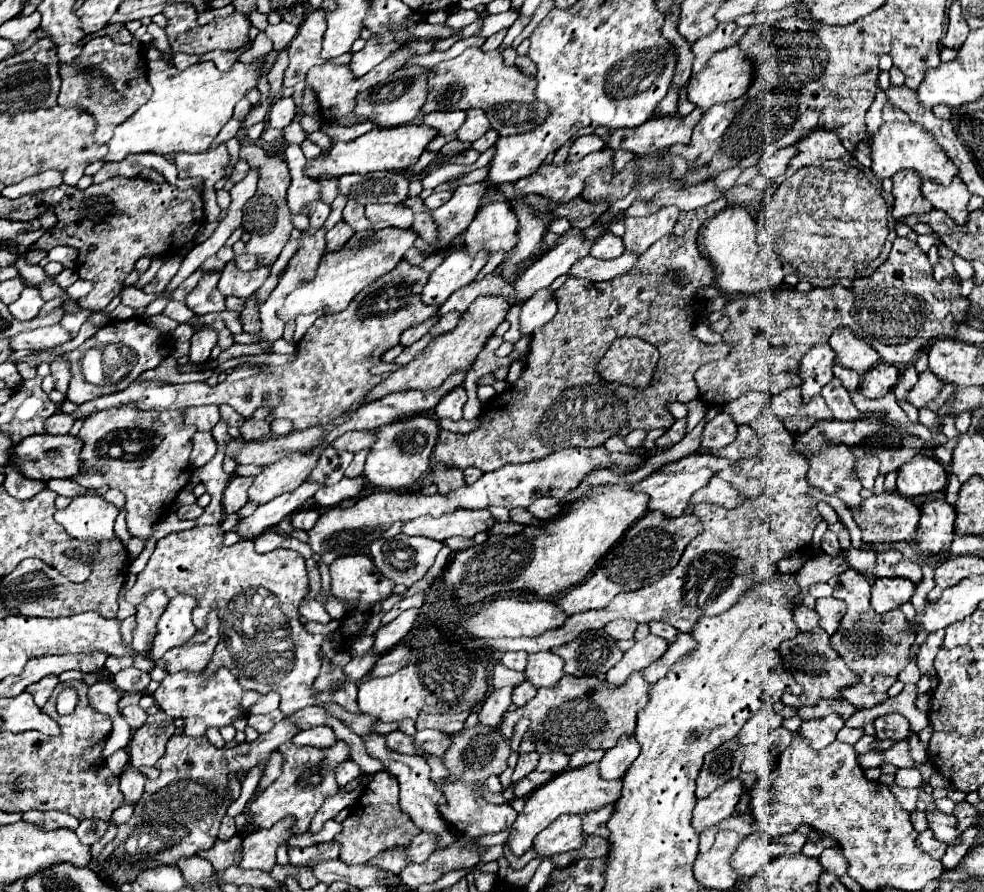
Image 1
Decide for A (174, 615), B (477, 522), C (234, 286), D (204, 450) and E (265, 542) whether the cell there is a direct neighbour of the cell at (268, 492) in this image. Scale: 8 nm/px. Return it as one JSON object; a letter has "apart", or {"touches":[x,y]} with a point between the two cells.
{"A":"apart","B":"apart","C":"apart","D":"apart","E":"apart"}

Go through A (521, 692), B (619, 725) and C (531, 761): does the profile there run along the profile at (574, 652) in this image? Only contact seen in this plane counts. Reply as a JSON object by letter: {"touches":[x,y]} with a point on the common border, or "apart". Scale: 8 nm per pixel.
{"A":"apart","B":{"touches":[580,676]},"C":"apart"}

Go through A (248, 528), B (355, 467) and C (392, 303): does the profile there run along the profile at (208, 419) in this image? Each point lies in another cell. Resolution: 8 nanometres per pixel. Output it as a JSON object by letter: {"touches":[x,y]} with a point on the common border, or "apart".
{"A":"apart","B":"apart","C":{"touches":[202,405]}}

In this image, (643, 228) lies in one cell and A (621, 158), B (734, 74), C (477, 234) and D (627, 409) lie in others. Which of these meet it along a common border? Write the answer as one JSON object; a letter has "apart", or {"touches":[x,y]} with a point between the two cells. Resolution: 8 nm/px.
{"A":"apart","B":"apart","C":"apart","D":{"touches":[663,236]}}

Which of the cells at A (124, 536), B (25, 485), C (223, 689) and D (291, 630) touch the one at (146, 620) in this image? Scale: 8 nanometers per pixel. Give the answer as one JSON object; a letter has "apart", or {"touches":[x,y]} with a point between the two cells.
{"A":"apart","B":"apart","C":"apart","D":{"touches":[150,592]}}

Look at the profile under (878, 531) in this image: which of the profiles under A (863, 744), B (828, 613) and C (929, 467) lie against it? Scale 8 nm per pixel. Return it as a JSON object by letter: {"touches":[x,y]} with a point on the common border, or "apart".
{"A":"apart","B":"apart","C":{"touches":[904,495]}}

